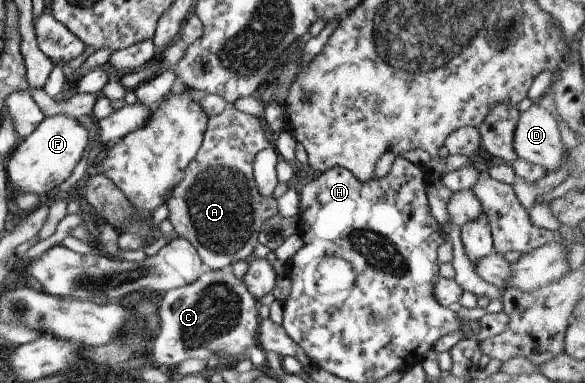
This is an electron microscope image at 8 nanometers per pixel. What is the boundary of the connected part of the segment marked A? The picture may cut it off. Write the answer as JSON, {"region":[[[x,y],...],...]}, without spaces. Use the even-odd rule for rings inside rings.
{"region":[[[228,103],[222,114],[209,117],[198,154],[187,166],[184,178],[174,187],[166,202],[173,230],[196,248],[205,269],[220,271],[224,266],[230,266],[239,260],[254,260],[254,246],[259,242],[263,222],[280,215],[278,200],[262,196],[253,175],[254,157],[271,145],[273,144],[264,134],[262,120],[236,109],[233,104]]]}

